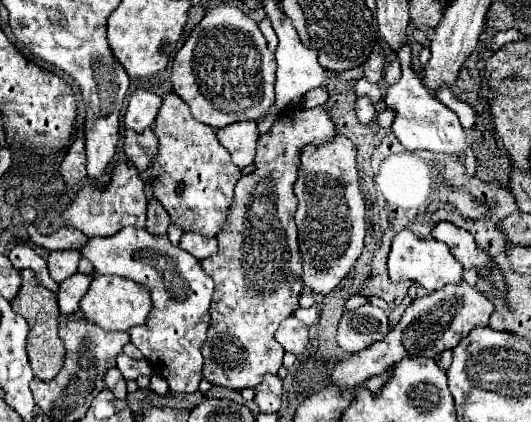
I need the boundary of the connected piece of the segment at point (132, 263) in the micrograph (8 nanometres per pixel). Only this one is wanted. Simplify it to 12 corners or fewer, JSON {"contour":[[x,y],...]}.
{"contour":[[139,228],[89,238],[99,274],[149,290],[131,342],[171,392],[195,392],[213,280]]}

